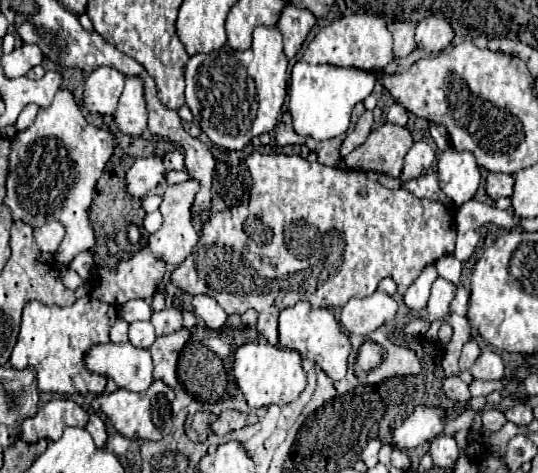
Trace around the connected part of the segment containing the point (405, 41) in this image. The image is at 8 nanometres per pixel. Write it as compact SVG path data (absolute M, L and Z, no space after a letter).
M392 22L392 24L388 24L388 28L390 28L392 38L394 38L394 56L396 58L408 56L416 48L416 42L414 42L416 24L412 24L412 22Z

